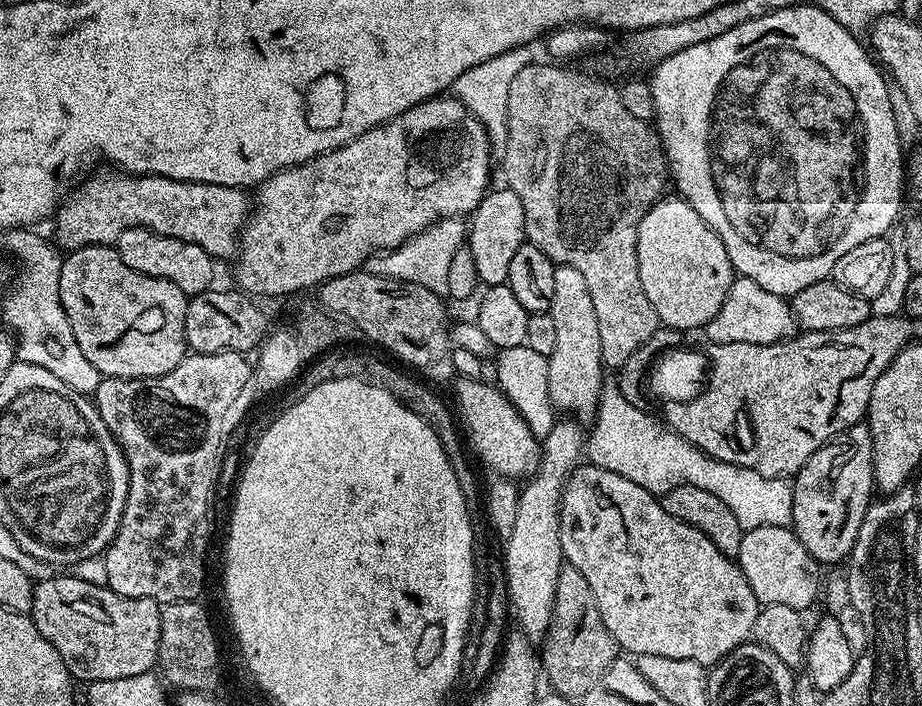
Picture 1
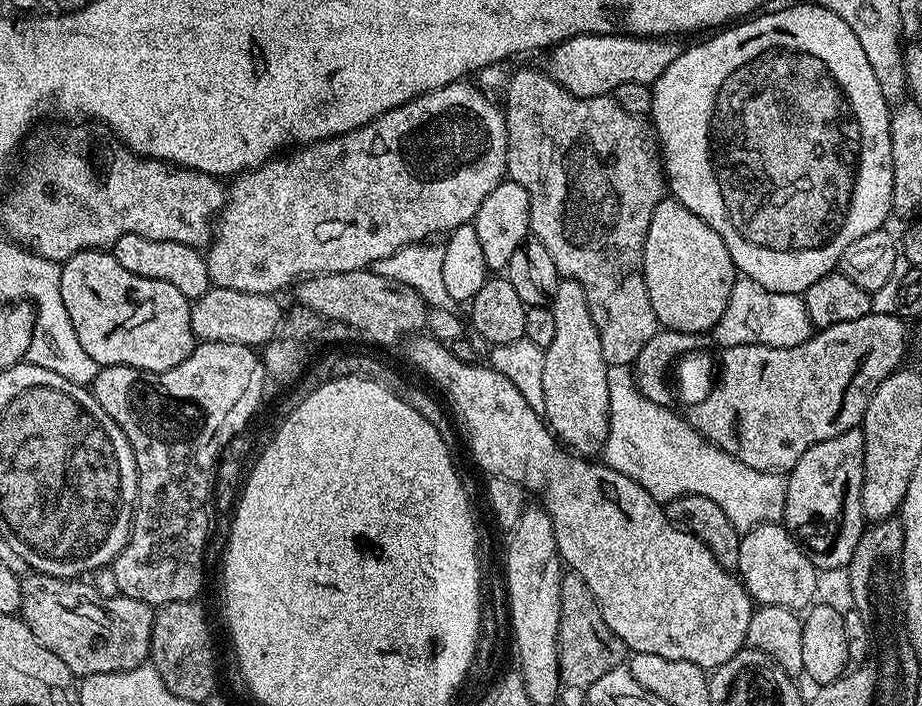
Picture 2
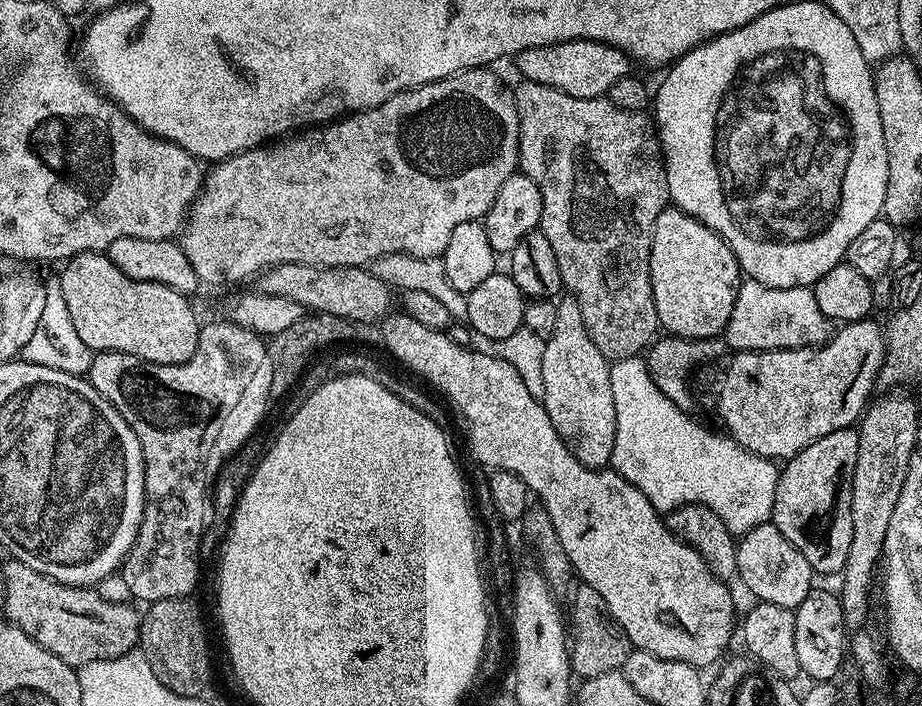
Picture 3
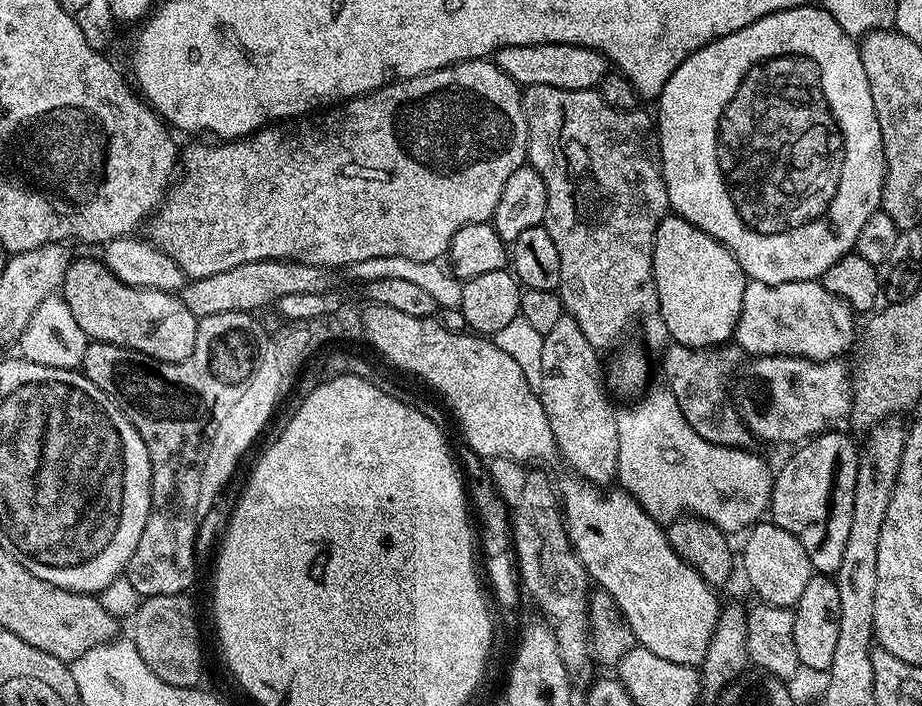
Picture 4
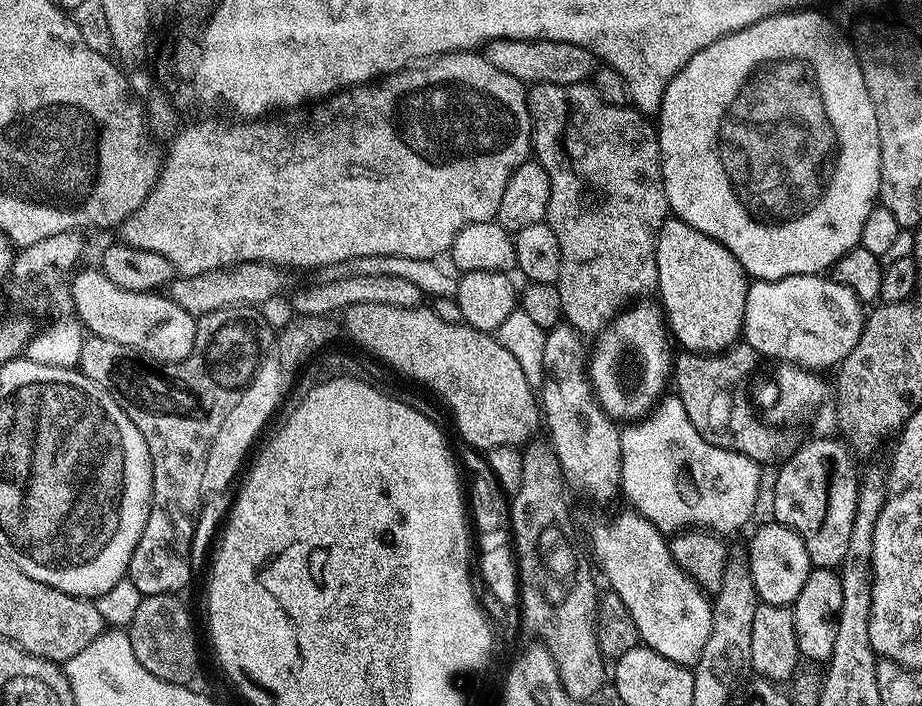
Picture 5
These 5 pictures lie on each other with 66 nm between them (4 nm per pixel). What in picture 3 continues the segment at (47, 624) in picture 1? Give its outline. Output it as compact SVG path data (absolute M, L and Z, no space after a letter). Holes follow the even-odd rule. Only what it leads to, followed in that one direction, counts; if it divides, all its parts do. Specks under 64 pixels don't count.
M8 558L5 561L3 615L11 624L21 628L30 638L34 638L38 646L62 658L62 662L78 670L84 664L95 660L118 658L122 654L133 651L139 645L141 613L135 612L131 603L111 604L100 596L99 591L91 587L63 584L54 578L38 574L38 570L30 570L30 566L17 560Z

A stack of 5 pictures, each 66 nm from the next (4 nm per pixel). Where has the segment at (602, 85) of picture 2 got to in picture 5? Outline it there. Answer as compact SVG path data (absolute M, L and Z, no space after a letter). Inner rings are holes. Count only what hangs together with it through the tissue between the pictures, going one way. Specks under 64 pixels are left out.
M490 40L486 45L486 55L490 66L498 66L502 74L518 78L525 86L534 84L583 84L591 77L598 61L591 52L580 44L554 42L553 40Z

